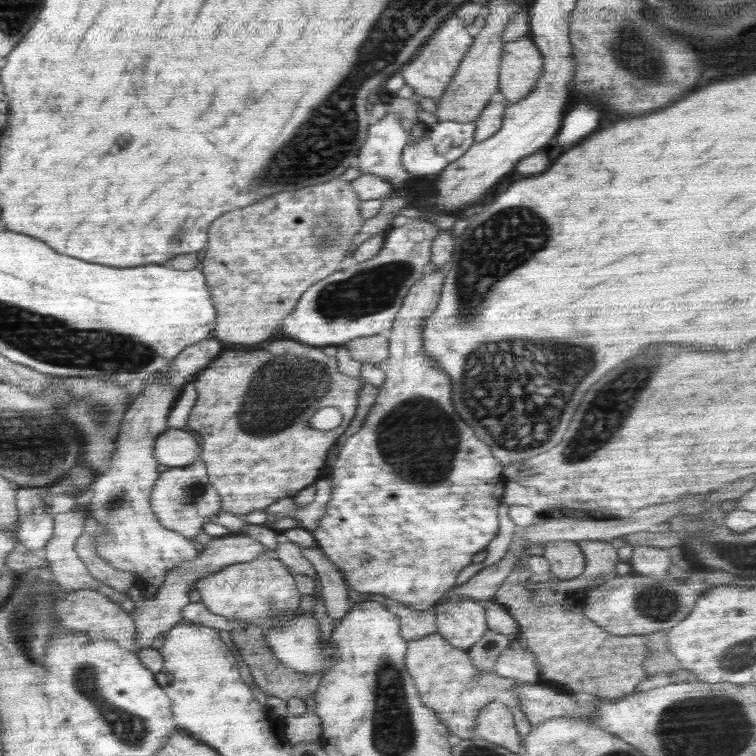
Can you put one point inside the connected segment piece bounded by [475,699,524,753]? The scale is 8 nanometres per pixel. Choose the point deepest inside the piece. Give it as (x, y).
(495, 723)

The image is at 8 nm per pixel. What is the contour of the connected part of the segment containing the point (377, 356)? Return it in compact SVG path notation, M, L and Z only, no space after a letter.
M389 331L374 336L358 336L343 344L350 356L361 364L384 365L389 357Z

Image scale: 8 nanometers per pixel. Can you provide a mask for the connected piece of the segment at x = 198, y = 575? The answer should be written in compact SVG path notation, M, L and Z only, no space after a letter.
M244 534L213 537L208 543L208 547L201 549L194 560L180 563L180 565L168 571L162 587L158 589L152 598L145 598L139 589L135 587L131 588L127 595L132 602L135 603L135 607L129 613L136 630L135 646L138 649L151 647L152 642L154 642L156 638L173 630L182 622L182 610L186 605L191 603L189 592L192 592L192 589L197 588L196 584L198 583L198 580L210 576L210 574L214 574L214 572L218 572L218 570L224 568L224 566L252 560L264 553L266 548L267 547L264 546L264 544L260 544L258 540L254 540Z

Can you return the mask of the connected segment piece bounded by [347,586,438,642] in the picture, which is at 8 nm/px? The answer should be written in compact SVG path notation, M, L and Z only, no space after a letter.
M348 586L347 589L349 590L348 598L354 605L372 600L390 610L397 617L400 636L408 642L437 633L435 608L438 606L438 603L430 607L429 610L414 611L409 610L408 607L398 600L390 599L380 594L362 595L354 592Z

